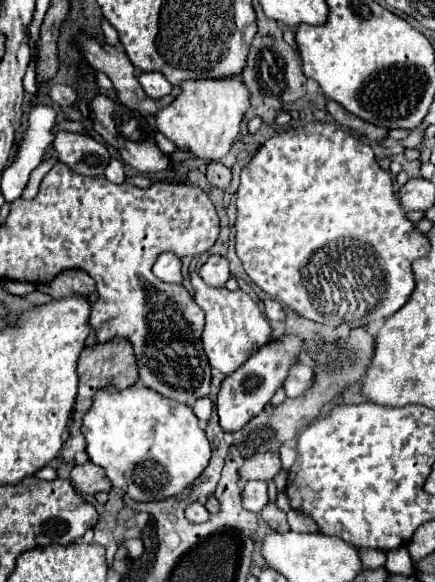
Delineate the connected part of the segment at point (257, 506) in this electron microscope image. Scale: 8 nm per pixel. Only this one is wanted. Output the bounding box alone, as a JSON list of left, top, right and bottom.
[243,481,269,513]

